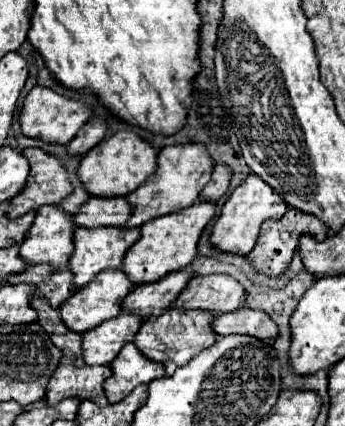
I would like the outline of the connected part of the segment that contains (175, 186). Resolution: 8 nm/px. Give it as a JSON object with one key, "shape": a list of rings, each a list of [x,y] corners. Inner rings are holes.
{"shape":[[[183,143],[183,145],[163,147],[159,151],[157,171],[153,173],[153,177],[149,177],[143,185],[139,185],[133,193],[127,195],[127,201],[133,203],[135,209],[133,209],[133,217],[125,225],[139,227],[147,223],[149,219],[155,219],[167,213],[175,213],[175,211],[181,211],[193,205],[199,199],[199,193],[205,187],[205,183],[209,183],[213,175],[213,167],[215,167],[213,159],[209,157],[209,151],[205,149],[205,145]]]}

